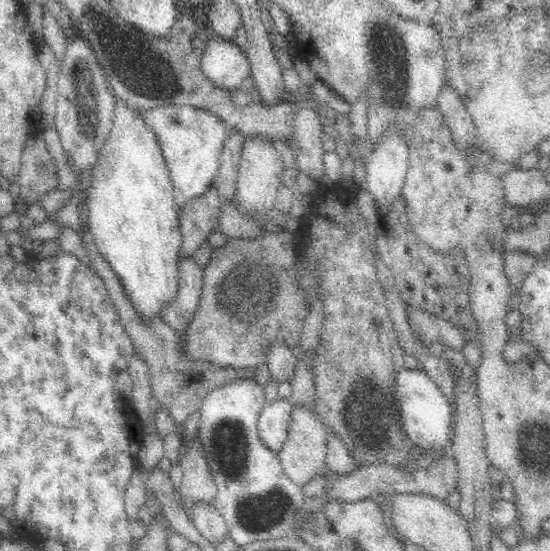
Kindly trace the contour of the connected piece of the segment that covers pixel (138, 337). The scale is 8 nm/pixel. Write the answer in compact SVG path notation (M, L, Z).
M72 208L67 212L66 217L74 224L76 233L79 234L83 251L85 251L87 261L89 261L88 265L104 282L108 295L116 306L121 323L133 341L134 351L141 354L141 357L147 362L150 370L149 373L151 373L150 383L154 405L156 407L169 408L171 415L173 415L175 426L177 426L180 432L185 419L200 408L207 394L217 387L224 385L227 381L233 381L235 378L240 377L240 371L233 368L219 368L218 366L208 364L208 362L191 362L190 360L186 360L180 350L179 334L165 325L159 316L151 316L149 320L143 320L142 316L138 315L137 309L129 302L129 295L125 294L125 285L121 283L119 275L113 271L113 267L100 254L89 226L85 226L85 224L74 218Z

